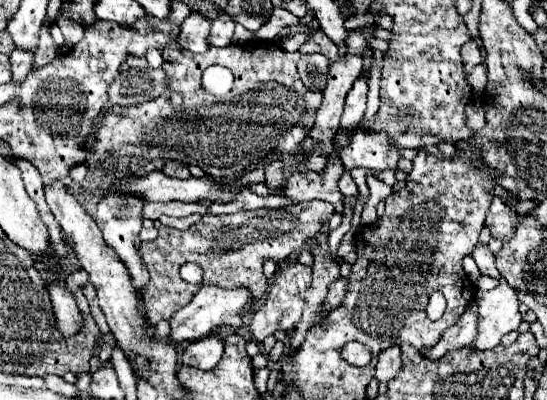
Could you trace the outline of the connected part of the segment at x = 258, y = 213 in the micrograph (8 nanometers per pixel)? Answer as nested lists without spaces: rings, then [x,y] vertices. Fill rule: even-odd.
[[[308,201],[306,205],[292,205],[280,209],[254,209],[238,211],[234,215],[206,215],[188,229],[160,227],[158,237],[148,243],[140,243],[138,255],[142,257],[150,281],[142,287],[142,299],[148,309],[150,325],[158,325],[162,319],[170,319],[178,309],[188,305],[200,287],[192,287],[180,277],[180,267],[186,261],[194,261],[202,267],[202,285],[216,285],[222,289],[246,287],[252,293],[252,301],[264,299],[268,281],[262,277],[262,261],[282,261],[290,253],[302,249],[306,239],[312,239],[320,227],[332,217],[334,207],[326,201]]]

